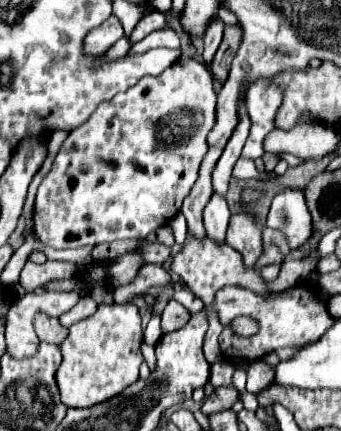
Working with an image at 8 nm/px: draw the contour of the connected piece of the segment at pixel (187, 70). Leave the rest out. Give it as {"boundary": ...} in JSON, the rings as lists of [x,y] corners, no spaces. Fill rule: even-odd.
{"boundary":[[[179,57],[167,71],[163,71],[163,75],[143,77],[135,87],[115,95],[115,99],[103,101],[97,107],[95,115],[91,115],[91,119],[87,123],[83,123],[83,127],[77,127],[75,131],[71,131],[71,135],[67,135],[67,139],[63,141],[63,145],[61,145],[61,149],[59,149],[55,161],[53,161],[51,171],[45,175],[45,179],[41,181],[41,185],[37,189],[33,223],[35,223],[35,233],[41,239],[41,243],[49,245],[53,249],[73,249],[73,247],[83,247],[83,245],[109,243],[109,241],[117,241],[117,239],[145,239],[151,231],[169,223],[179,213],[179,203],[183,203],[183,199],[187,197],[187,191],[191,191],[193,183],[197,181],[199,165],[209,151],[207,135],[211,133],[215,119],[217,119],[219,87],[221,87],[221,83],[215,79],[215,75],[207,69],[205,63],[191,59],[191,57]]]}

